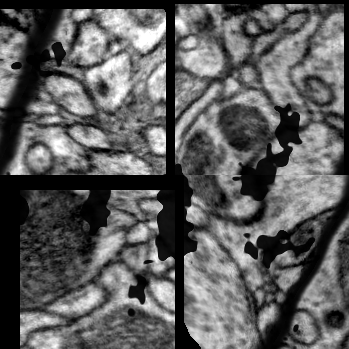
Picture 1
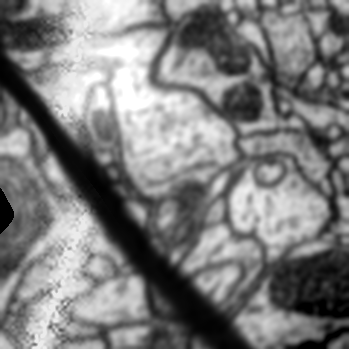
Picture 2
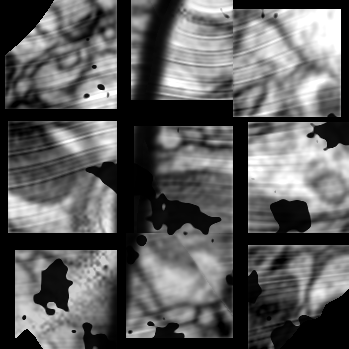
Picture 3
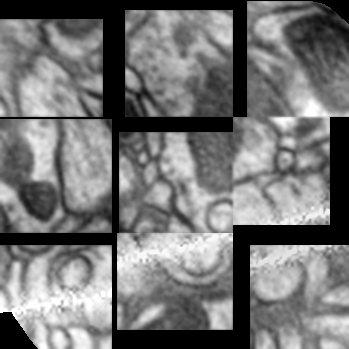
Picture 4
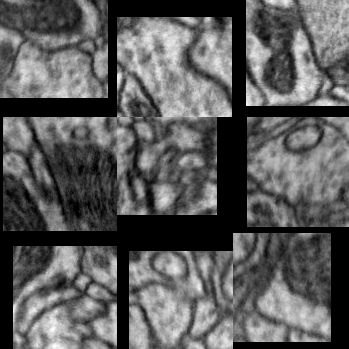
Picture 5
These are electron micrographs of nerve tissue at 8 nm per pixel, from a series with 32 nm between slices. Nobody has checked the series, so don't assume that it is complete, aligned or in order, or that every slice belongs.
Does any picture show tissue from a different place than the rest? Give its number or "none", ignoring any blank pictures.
none

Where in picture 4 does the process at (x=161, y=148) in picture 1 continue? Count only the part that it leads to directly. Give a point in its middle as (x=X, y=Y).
(x=341, y=295)

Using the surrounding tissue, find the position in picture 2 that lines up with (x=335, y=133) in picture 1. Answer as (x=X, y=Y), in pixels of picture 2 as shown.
(x=225, y=172)

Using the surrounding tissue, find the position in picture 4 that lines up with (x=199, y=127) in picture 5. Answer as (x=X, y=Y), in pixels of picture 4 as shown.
(x=105, y=201)

